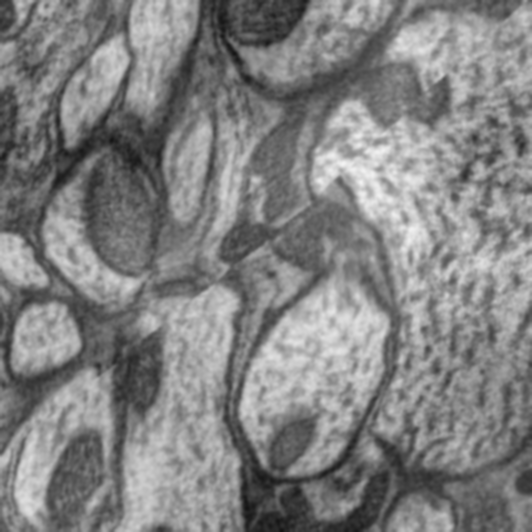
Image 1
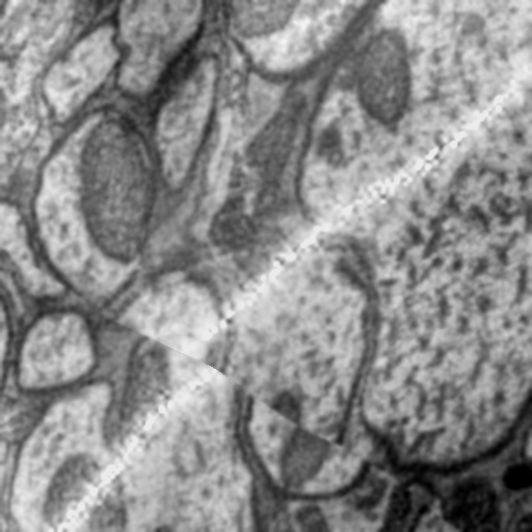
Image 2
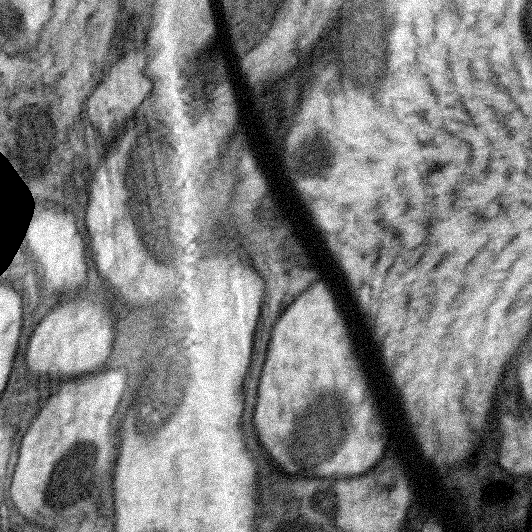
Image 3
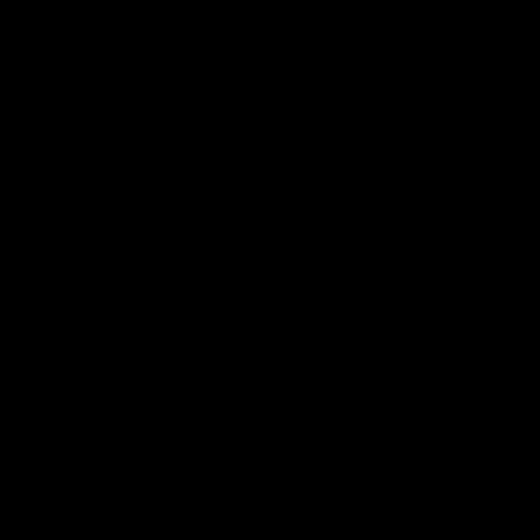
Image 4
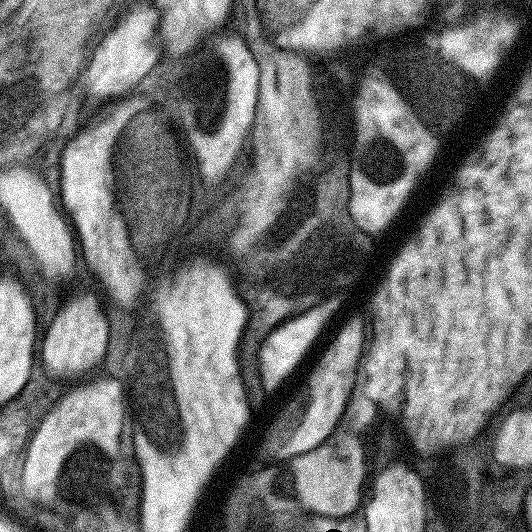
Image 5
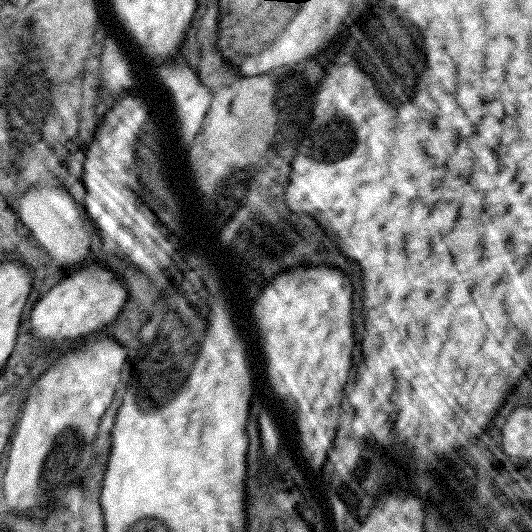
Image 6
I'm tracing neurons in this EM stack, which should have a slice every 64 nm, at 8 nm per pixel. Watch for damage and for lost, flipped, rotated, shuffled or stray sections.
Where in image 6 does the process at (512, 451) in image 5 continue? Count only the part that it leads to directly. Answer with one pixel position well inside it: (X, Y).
(528, 434)

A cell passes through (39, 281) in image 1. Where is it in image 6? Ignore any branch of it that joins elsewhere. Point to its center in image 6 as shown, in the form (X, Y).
(50, 209)

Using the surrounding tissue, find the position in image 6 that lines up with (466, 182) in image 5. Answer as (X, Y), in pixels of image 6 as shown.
(497, 208)

